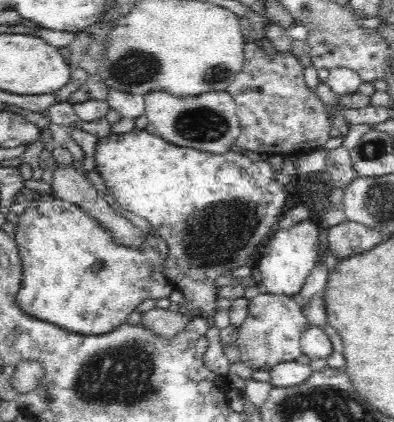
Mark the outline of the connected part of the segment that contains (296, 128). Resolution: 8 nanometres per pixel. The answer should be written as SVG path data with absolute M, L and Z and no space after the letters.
M247 39L244 46L245 64L235 80L226 88L234 98L236 113L241 123L240 135L235 144L242 149L260 152L266 157L271 154L300 157L315 149L323 147L329 140L329 130L333 126L327 105L309 88L304 79L304 68L301 62L290 51L277 51L275 56L265 52L255 40Z

